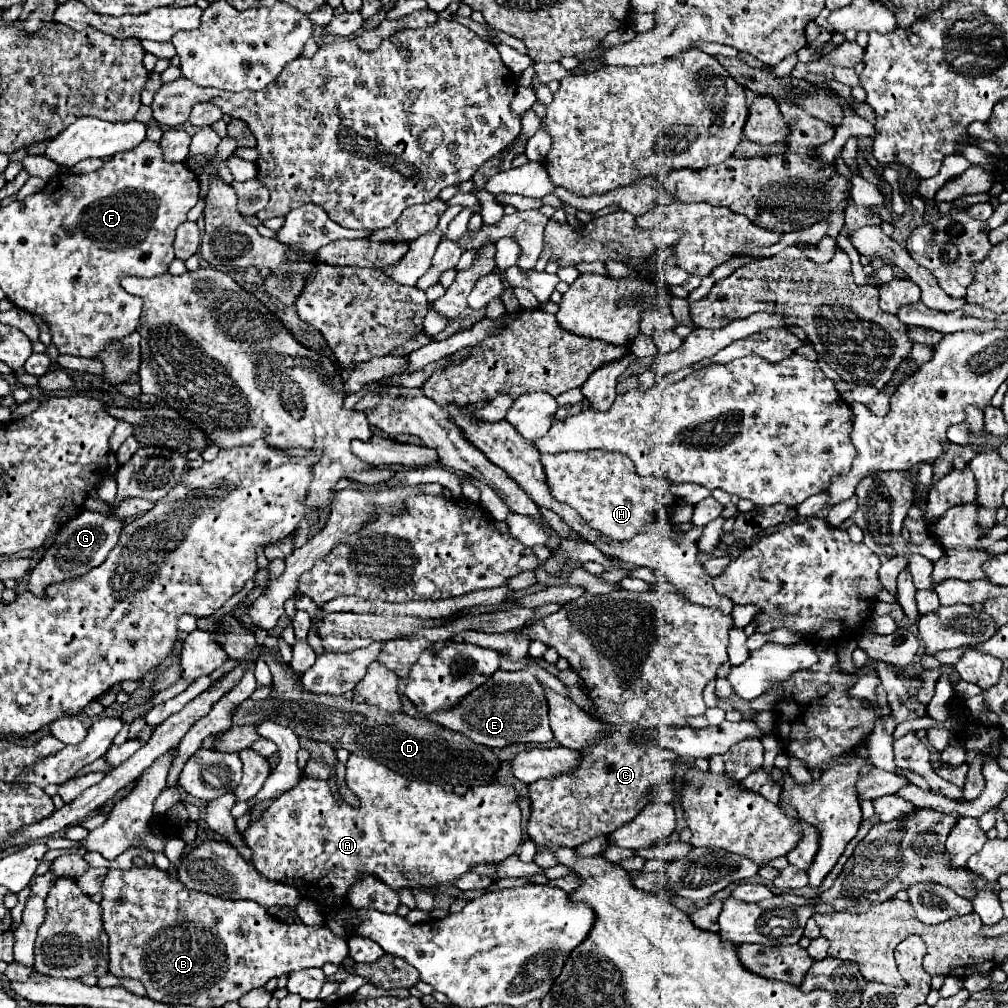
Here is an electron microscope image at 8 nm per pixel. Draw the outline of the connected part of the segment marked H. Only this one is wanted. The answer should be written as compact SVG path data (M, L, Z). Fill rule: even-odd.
M586 450L586 452L560 452L540 456L546 468L546 482L552 496L572 506L594 530L610 536L612 540L630 540L642 526L652 522L658 512L668 508L674 498L668 494L670 482L656 476L638 476L628 456Z

